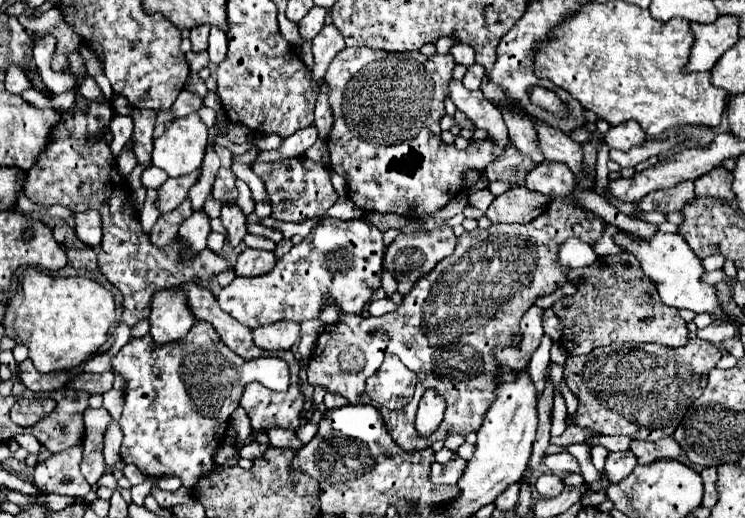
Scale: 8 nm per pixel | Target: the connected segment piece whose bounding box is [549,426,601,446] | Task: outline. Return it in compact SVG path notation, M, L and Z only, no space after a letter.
M569 426L561 436L551 437L551 444L557 446L569 446L569 444L577 444L577 442L589 442L591 438L599 438L601 434L595 434L589 428L577 428L577 426Z

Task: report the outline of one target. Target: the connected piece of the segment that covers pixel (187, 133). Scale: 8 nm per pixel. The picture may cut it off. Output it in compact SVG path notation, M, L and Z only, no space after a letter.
M199 114L173 120L161 138L155 140L153 166L165 170L171 178L189 174L203 164L207 146L207 126Z

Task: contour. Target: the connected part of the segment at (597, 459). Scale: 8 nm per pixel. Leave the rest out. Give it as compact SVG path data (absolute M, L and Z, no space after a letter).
M593 446L593 450L591 450L591 458L593 458L593 464L595 464L597 470L603 468L607 454L609 454L609 450L607 450L605 446Z

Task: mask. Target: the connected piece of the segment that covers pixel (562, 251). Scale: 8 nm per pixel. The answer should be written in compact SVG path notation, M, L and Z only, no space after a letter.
M577 238L565 240L557 250L557 264L567 266L571 270L591 266L595 260L597 260L597 254L593 252L593 248Z

